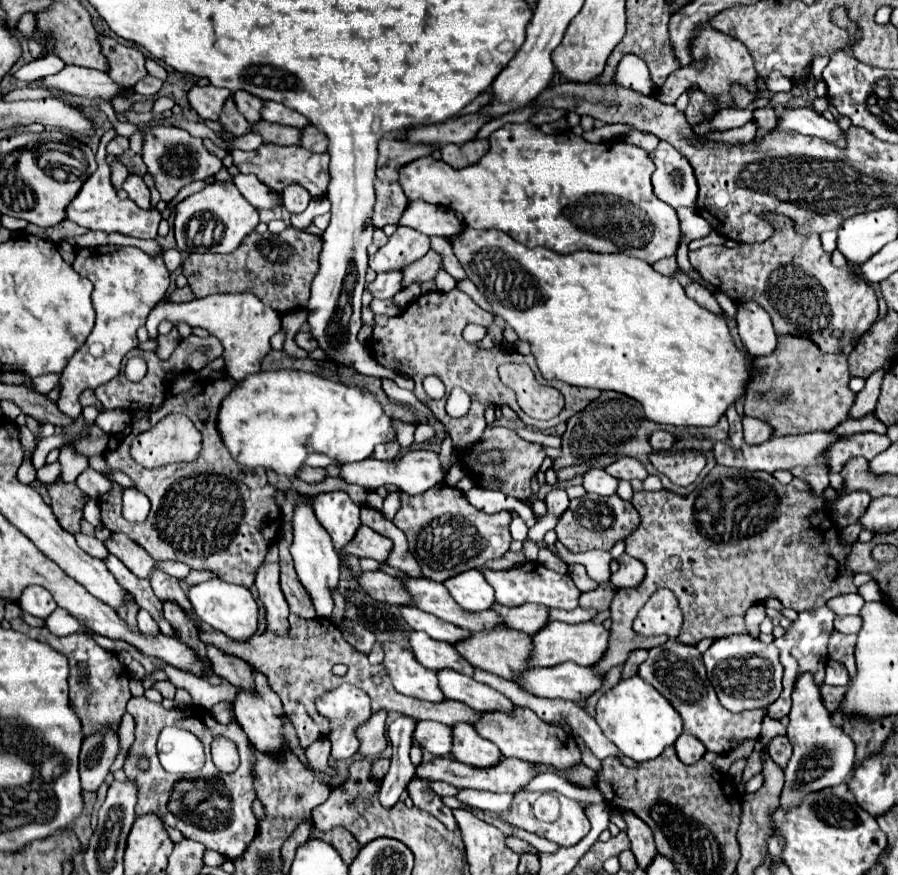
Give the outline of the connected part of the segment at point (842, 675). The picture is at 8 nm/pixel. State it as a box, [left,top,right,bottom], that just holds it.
[825,660,849,686]

